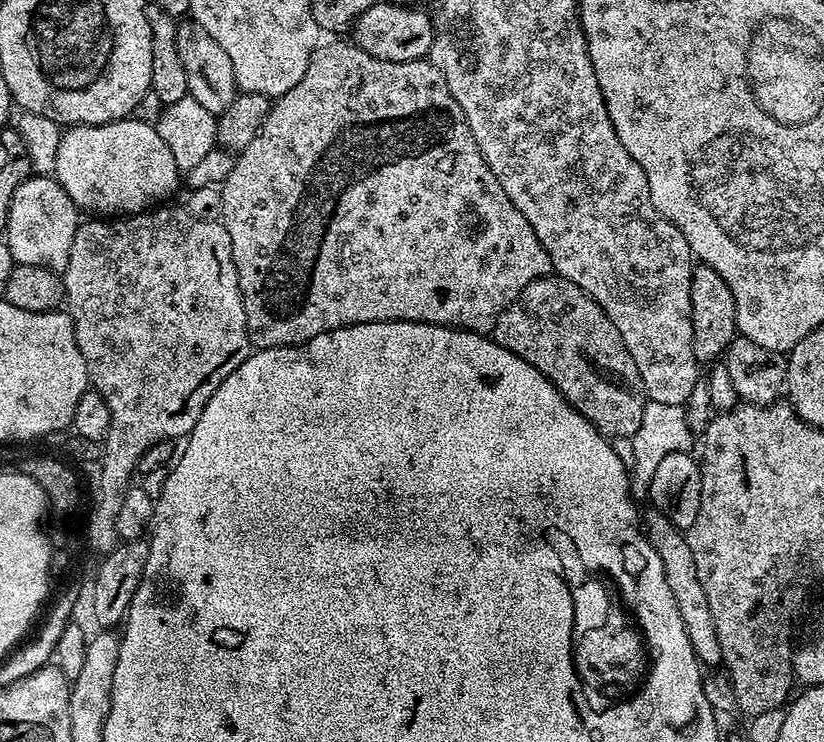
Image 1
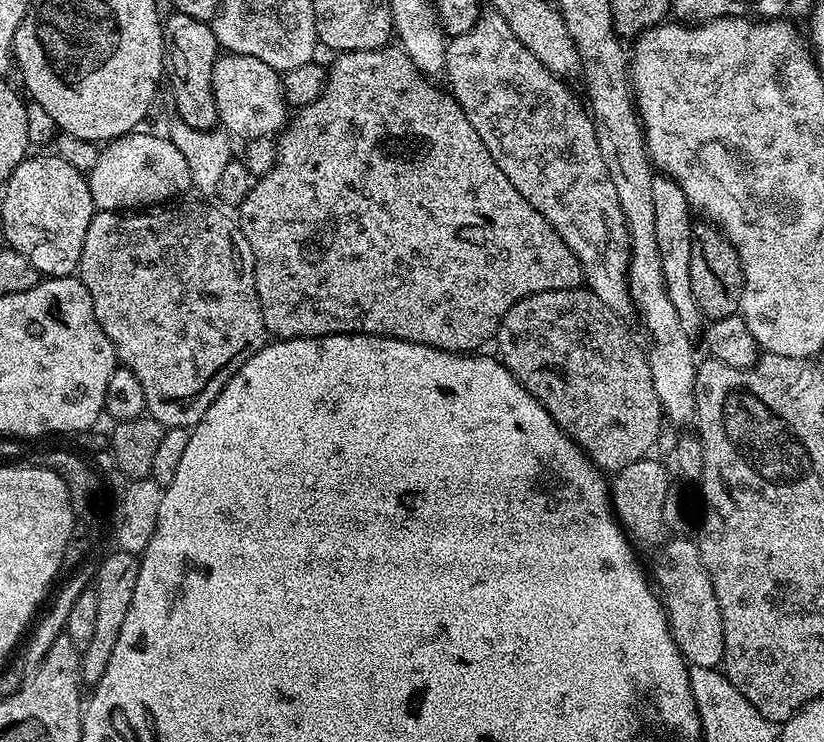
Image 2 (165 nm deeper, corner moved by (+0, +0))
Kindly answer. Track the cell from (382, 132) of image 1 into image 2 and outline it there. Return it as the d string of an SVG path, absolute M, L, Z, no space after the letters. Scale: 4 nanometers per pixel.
M399 46L342 52L335 59L336 61L332 65L330 63L327 65L324 89L318 94L318 98L314 98L314 102L310 102L305 108L299 109L279 133L276 140L275 166L253 183L250 194L246 194L246 198L240 203L238 209L240 229L242 234L246 234L246 242L250 242L250 250L254 254L256 293L260 299L264 331L269 337L276 340L297 340L307 336L343 336L345 334L393 336L399 340L409 340L415 344L441 348L444 352L472 354L477 350L483 349L480 347L487 340L489 343L495 337L496 331L500 329L500 323L506 314L506 310L510 310L510 306L514 306L514 302L518 302L530 294L538 294L546 290L570 290L571 288L579 288L585 283L584 271L578 262L578 258L574 258L574 250L570 250L570 246L566 246L566 242L562 242L558 230L554 226L550 226L550 222L546 222L546 218L542 218L542 214L538 214L538 210L534 210L534 206L530 206L530 202L526 202L526 198L522 198L522 194L518 194L518 190L514 190L514 182L510 182L510 178L506 178L506 174L502 174L498 162L494 162L490 150L486 150L486 142L482 142L482 138L478 138L478 130L474 130L474 126L470 126L470 118L466 118L462 106L456 101L451 91L444 89L443 92L436 85L436 82L433 82L424 73L420 72L418 66L414 66L414 62L404 53L404 49Z

